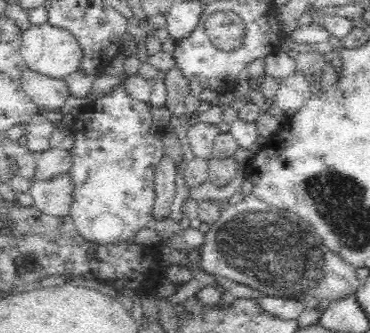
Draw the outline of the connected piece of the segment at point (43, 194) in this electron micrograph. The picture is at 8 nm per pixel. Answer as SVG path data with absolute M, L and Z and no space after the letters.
M66 173L50 179L34 179L27 191L40 212L50 216L65 217L70 214L74 189L72 177Z

